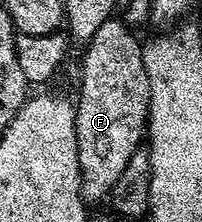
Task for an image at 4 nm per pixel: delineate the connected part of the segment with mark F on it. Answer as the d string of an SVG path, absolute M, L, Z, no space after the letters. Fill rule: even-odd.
M112 17L105 21L105 25L101 25L101 29L97 29L97 33L93 33L93 37L86 40L85 47L87 52L83 55L83 80L79 83L79 99L75 103L75 128L77 129L77 161L79 162L79 176L81 177L81 185L83 186L83 198L88 204L94 205L108 198L113 189L113 185L117 181L117 177L121 177L121 173L125 169L125 165L129 162L129 157L133 157L133 153L140 150L141 144L145 139L145 128L147 126L147 112L151 109L151 98L149 97L149 77L145 73L145 61L143 60L143 43L134 35L136 33L130 26L125 24L119 17Z

